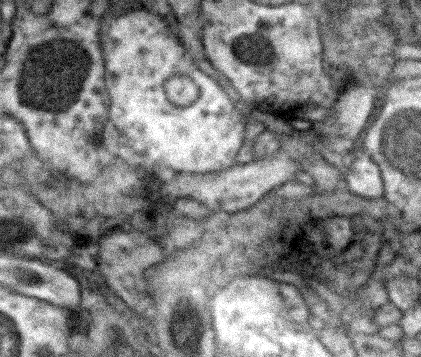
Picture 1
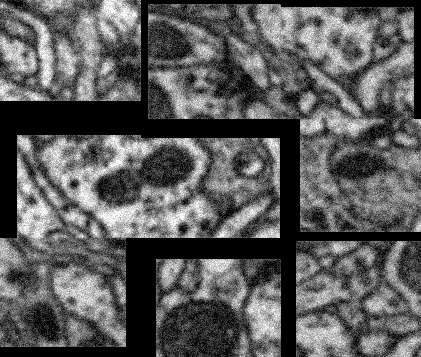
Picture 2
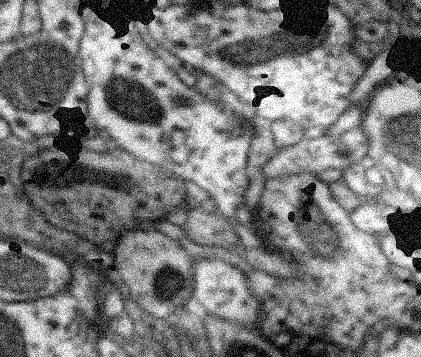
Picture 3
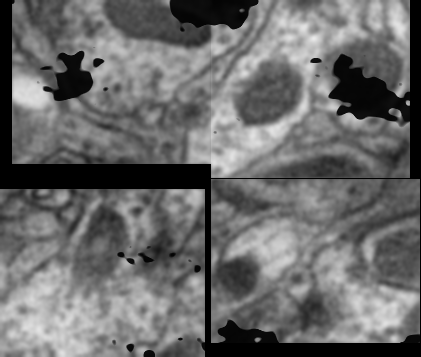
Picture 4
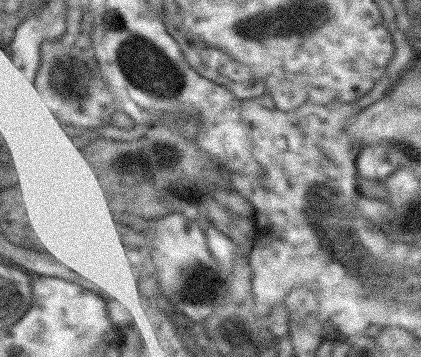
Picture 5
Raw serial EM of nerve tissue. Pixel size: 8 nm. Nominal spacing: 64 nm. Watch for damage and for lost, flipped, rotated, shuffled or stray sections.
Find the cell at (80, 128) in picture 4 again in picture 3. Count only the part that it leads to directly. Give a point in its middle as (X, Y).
(309, 155)

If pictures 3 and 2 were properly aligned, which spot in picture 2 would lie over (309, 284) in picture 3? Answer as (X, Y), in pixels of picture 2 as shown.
(34, 38)

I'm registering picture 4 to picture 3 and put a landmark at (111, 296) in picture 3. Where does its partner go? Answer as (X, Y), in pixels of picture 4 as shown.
(303, 282)

